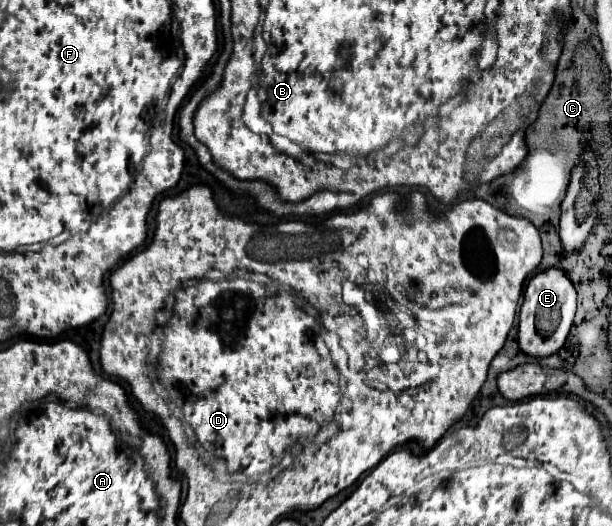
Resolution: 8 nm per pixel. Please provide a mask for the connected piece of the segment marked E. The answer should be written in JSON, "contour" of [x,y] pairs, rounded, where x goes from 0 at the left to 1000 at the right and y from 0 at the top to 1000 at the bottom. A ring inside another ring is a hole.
{"contour":[[[895,508],[869,523],[856,549],[856,572],[850,587],[850,622],[846,622],[850,663],[873,679],[892,679],[908,671],[928,641],[938,595],[941,595],[941,549],[925,515],[918,515],[915,508]]]}

